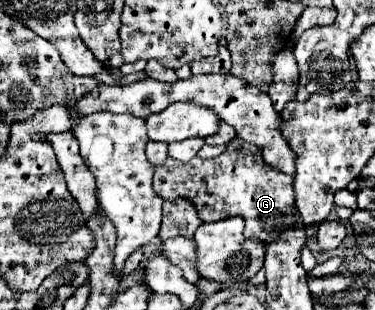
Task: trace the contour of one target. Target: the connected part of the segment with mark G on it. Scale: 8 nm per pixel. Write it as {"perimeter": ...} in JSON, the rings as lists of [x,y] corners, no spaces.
{"perimeter":[[[233,139],[215,159],[193,157],[193,161],[179,163],[169,157],[163,165],[155,167],[153,189],[169,201],[177,197],[189,199],[197,207],[201,221],[221,221],[225,217],[241,215],[245,219],[247,239],[259,239],[265,245],[277,241],[277,237],[269,235],[281,235],[283,231],[293,229],[293,223],[287,225],[287,221],[293,221],[295,209],[293,177],[269,169],[261,151],[241,139]]]}

